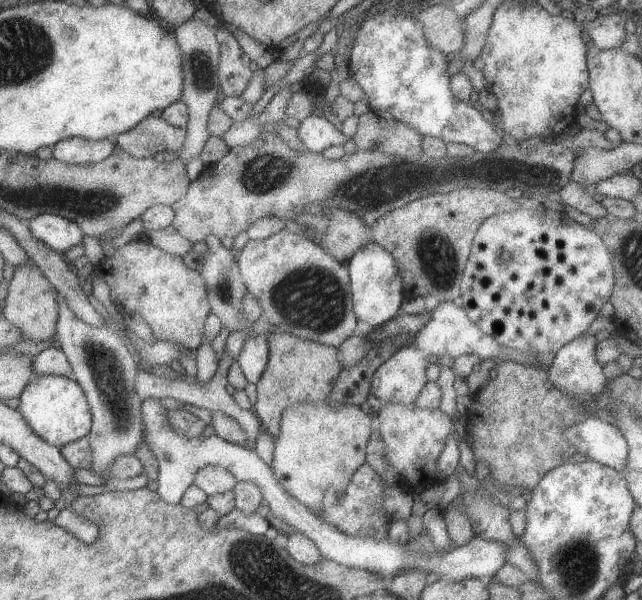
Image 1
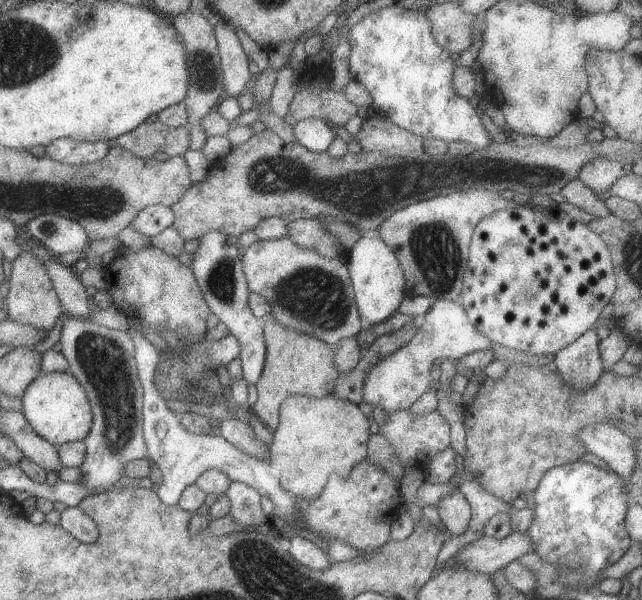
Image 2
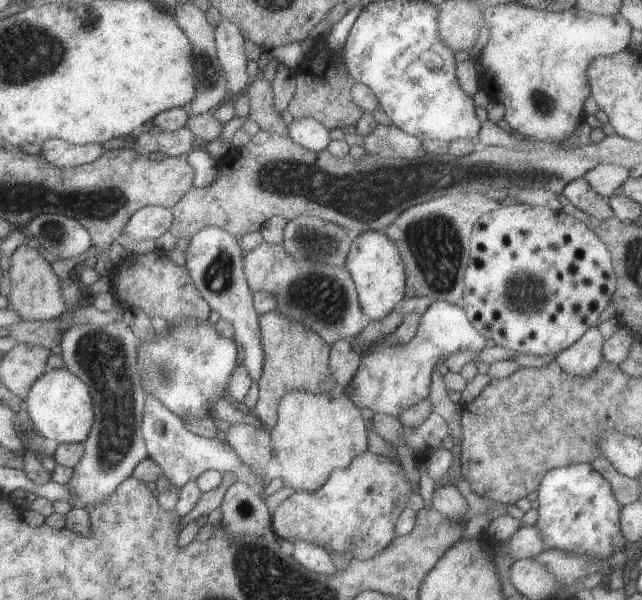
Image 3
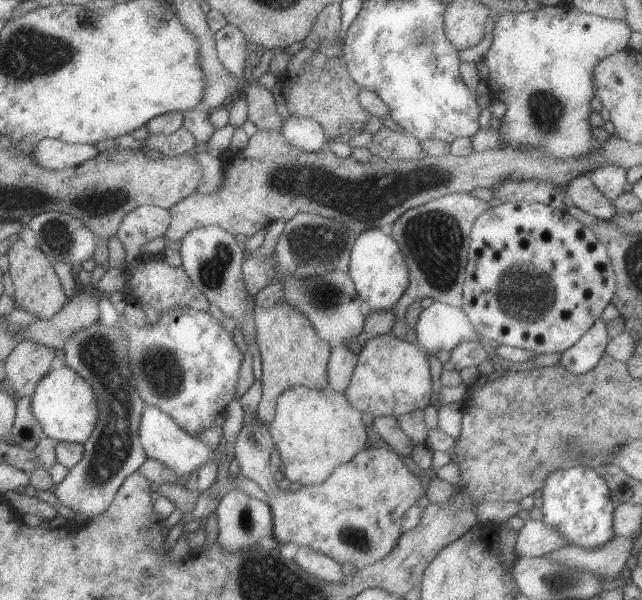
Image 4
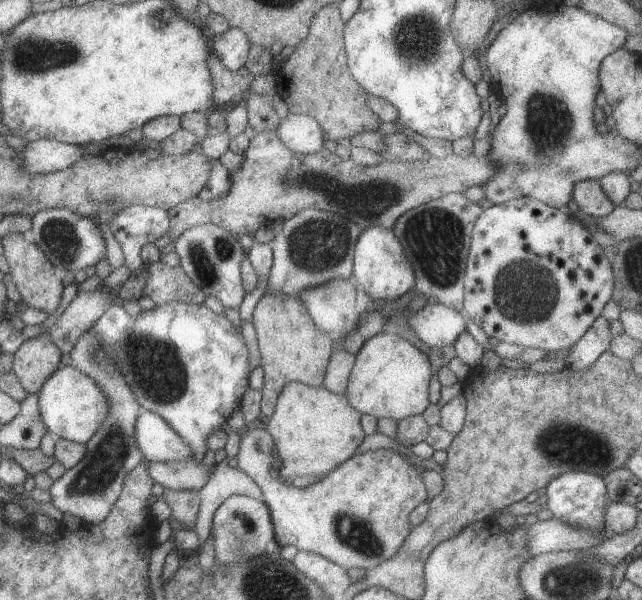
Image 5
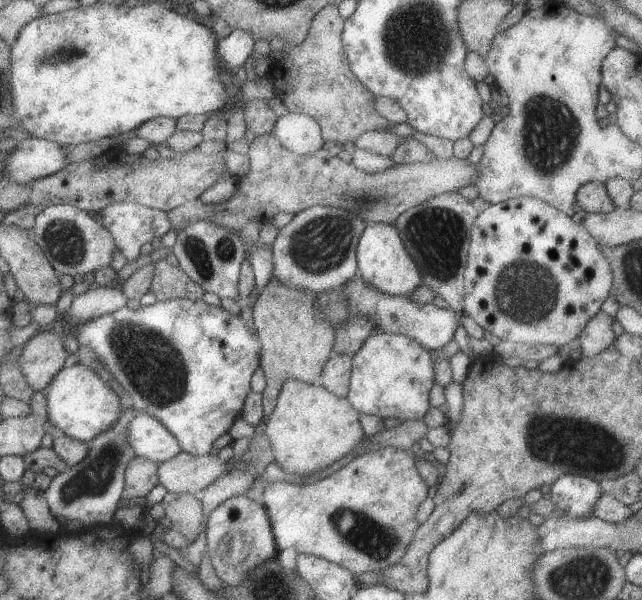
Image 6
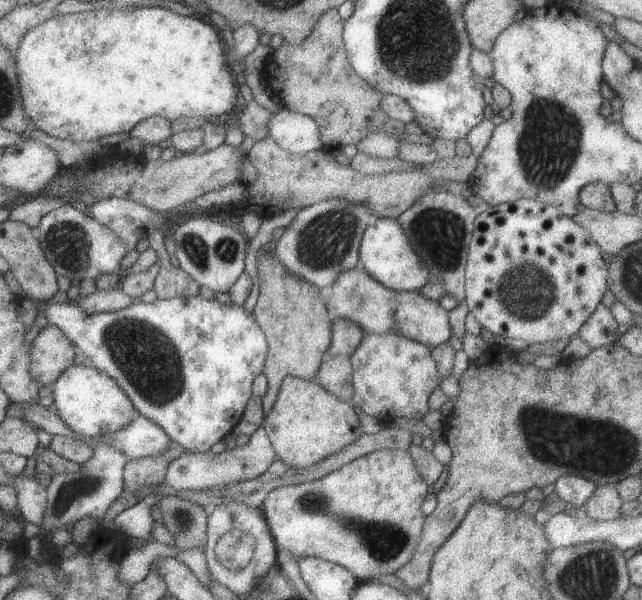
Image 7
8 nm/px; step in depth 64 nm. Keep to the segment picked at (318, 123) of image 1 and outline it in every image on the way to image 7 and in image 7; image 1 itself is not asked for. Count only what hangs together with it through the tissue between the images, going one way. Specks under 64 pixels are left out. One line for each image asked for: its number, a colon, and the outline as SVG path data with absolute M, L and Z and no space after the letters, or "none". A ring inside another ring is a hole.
2: M307 118L307 120L299 120L293 126L293 134L295 134L295 142L305 146L311 152L327 152L329 144L335 140L335 130L325 124L323 120L317 118Z
3: M293 118L293 122L287 126L287 130L289 130L287 138L291 138L295 144L307 148L309 152L323 152L333 138L333 134L321 122L313 120L313 118L299 118L299 120Z
4: M291 116L287 120L283 120L283 128L281 134L285 136L285 140L303 150L303 152L319 152L323 148L327 148L327 136L323 134L321 124L317 124L313 118L303 118L303 116Z
5: M289 114L281 118L277 126L277 136L281 142L297 154L315 154L323 148L323 128L311 116Z
6: M283 114L277 118L273 132L283 148L287 148L293 154L307 156L317 150L321 150L323 136L321 136L321 126L317 124L315 118L307 114Z
7: M281 108L269 118L269 136L289 154L307 154L323 146L319 126L305 114L295 114Z

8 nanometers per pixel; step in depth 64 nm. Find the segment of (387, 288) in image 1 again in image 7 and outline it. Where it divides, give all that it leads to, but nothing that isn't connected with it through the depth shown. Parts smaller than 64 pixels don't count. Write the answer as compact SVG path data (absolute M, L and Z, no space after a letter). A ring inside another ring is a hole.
M377 218L371 226L367 226L359 248L359 264L377 282L395 292L419 292L419 288L423 288L431 278L427 262L417 256L403 226L395 218Z

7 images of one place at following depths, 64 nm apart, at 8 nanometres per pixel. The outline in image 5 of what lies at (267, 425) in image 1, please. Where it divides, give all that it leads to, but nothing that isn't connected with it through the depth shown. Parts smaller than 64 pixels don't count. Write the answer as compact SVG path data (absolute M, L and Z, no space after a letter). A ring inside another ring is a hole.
M265 292L253 310L253 326L257 332L261 370L265 374L263 398L261 398L261 420L269 420L275 412L277 398L285 384L301 382L313 388L323 386L327 364L333 354L333 340L329 334L321 332L313 318L309 316L303 300L299 296L287 296L281 292Z

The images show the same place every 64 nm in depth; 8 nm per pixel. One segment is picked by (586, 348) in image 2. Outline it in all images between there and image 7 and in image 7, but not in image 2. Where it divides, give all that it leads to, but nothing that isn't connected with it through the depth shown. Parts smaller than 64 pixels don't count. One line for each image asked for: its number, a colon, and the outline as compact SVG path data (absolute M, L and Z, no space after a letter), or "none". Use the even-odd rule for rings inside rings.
3: M589 328L575 344L571 344L567 350L555 354L555 362L561 366L563 374L569 374L573 378L587 378L591 376L603 358L603 336L595 328Z
4: M597 318L595 324L565 352L561 352L559 364L563 364L571 374L583 376L599 364L605 348L611 340L611 332L603 318Z
5: M597 316L595 322L585 330L585 334L571 346L571 352L565 360L565 366L583 372L587 370L603 352L611 348L613 336L609 334L611 322L603 316Z
6: M597 312L587 326L581 330L579 334L579 344L581 344L581 360L585 358L593 358L595 354L603 352L605 348L609 348L615 342L615 334L611 330L611 324L615 320L605 314L605 312Z
7: M597 304L597 308L589 314L589 318L581 324L577 336L587 342L591 350L597 350L605 344L613 344L619 340L617 334L617 320L613 318L611 310L605 304Z

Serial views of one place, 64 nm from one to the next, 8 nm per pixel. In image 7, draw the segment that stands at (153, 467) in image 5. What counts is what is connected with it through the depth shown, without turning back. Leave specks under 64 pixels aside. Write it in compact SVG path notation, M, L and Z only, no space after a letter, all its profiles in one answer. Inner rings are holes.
M259 426L259 430L243 446L237 446L237 448L221 452L221 454L213 454L211 450L205 452L205 454L189 454L189 452L181 450L181 456L175 458L167 468L165 484L173 486L177 492L185 492L185 490L201 492L201 490L221 488L221 486L229 486L229 484L259 478L263 472L267 472L267 468L275 460L277 460L277 454L275 454L263 426Z

